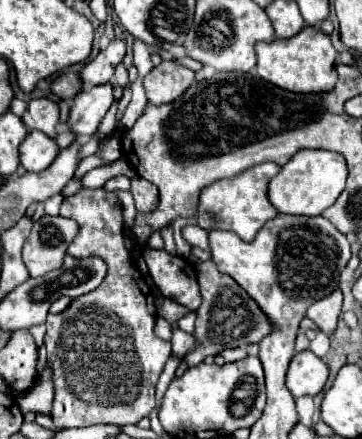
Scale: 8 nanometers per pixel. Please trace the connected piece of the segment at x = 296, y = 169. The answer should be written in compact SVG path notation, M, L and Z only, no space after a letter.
M300 150L290 158L286 166L282 166L280 174L270 180L268 200L280 214L320 216L326 208L336 202L336 198L344 190L346 176L346 162L340 154L326 150Z

